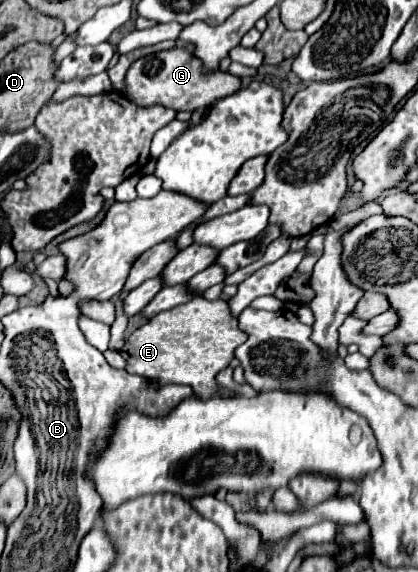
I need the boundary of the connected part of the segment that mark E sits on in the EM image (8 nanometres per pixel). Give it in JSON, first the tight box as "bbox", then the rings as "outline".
{"bbox":[120,296,247,400],"outline":[[[197,296],[187,304],[159,312],[145,326],[137,328],[127,338],[120,354],[126,358],[125,370],[129,374],[143,376],[157,386],[187,384],[197,398],[209,400],[219,388],[215,376],[229,366],[235,348],[245,340],[247,334],[239,330],[237,318],[231,314],[227,302]]]}

